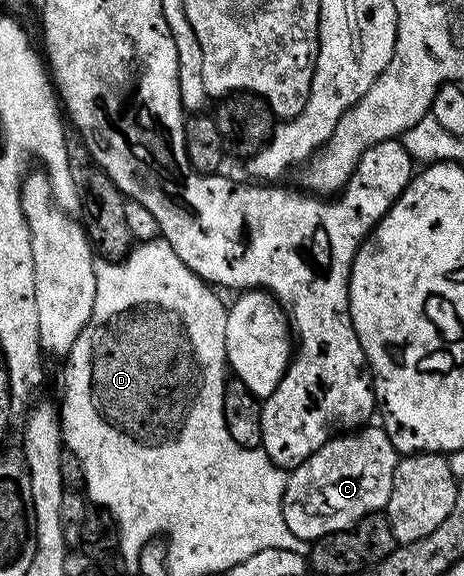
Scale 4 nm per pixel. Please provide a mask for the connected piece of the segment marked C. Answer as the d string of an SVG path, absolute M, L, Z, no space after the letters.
M364 425L350 433L336 434L321 449L317 449L301 466L288 474L287 488L283 494L283 516L289 533L304 541L314 541L332 535L335 531L344 531L352 527L361 517L384 510L393 489L393 473L399 464L400 456L389 441L382 426Z

